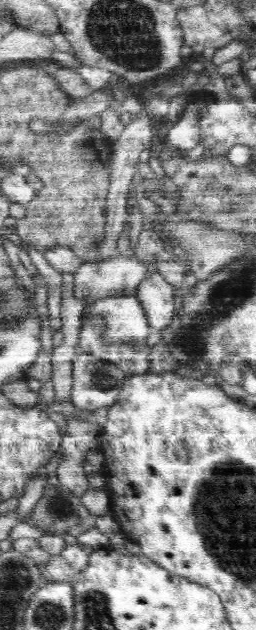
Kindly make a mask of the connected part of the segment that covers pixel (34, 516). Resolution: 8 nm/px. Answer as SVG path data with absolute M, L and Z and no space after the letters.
M48 486L40 501L33 507L29 516L29 525L41 529L47 534L68 533L79 524L78 508L81 498L59 486Z

